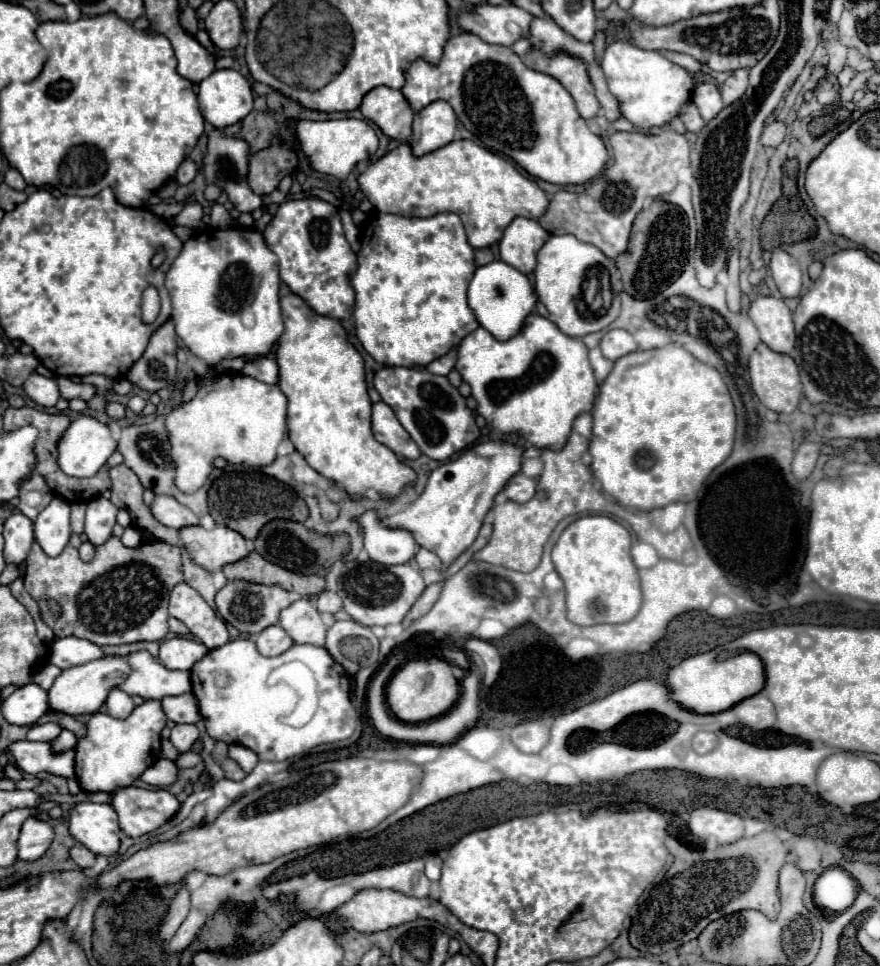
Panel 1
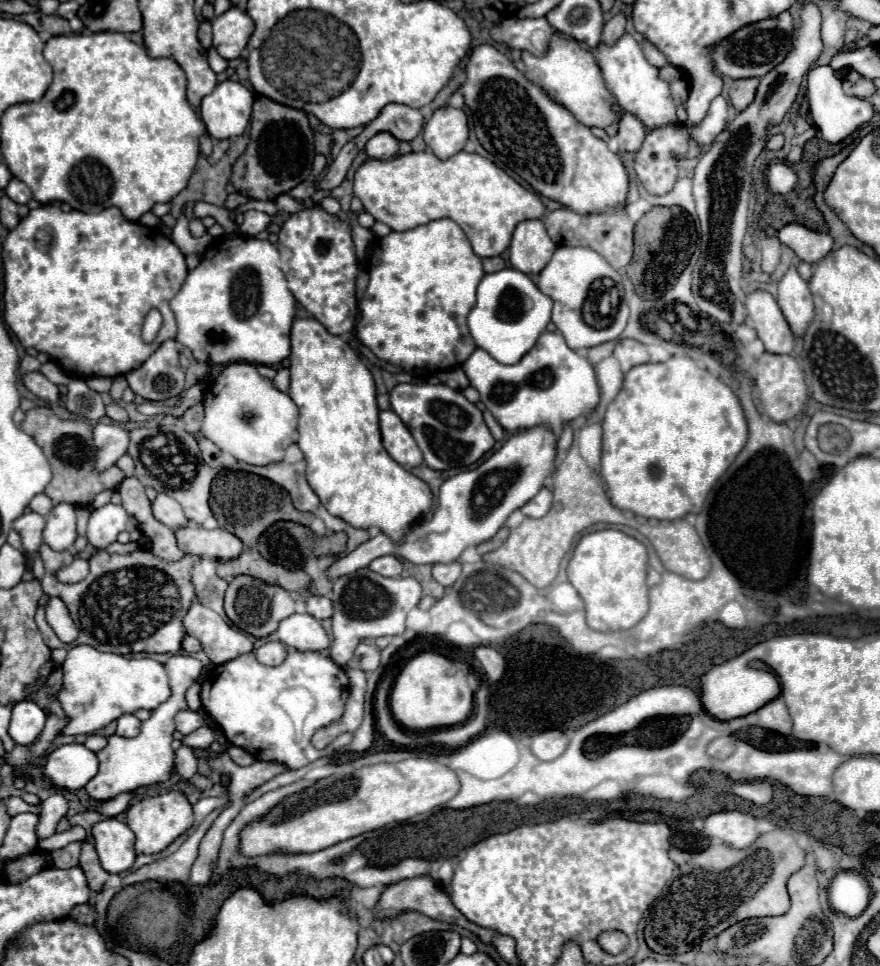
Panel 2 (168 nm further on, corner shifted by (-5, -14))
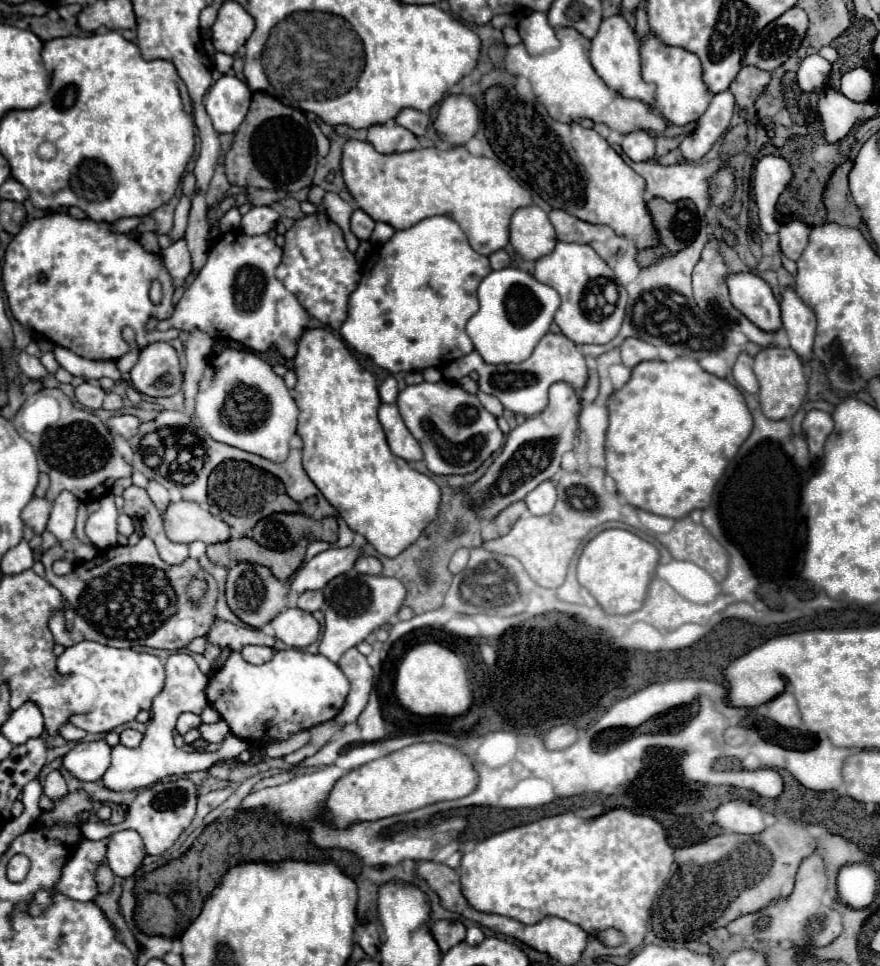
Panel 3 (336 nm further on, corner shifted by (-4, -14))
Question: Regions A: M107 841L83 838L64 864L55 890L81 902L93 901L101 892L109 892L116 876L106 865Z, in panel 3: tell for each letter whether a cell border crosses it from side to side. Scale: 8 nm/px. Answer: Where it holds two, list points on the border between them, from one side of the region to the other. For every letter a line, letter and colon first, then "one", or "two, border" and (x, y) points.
A: two, border (105, 865), (101, 864), (94, 874), (99, 893)

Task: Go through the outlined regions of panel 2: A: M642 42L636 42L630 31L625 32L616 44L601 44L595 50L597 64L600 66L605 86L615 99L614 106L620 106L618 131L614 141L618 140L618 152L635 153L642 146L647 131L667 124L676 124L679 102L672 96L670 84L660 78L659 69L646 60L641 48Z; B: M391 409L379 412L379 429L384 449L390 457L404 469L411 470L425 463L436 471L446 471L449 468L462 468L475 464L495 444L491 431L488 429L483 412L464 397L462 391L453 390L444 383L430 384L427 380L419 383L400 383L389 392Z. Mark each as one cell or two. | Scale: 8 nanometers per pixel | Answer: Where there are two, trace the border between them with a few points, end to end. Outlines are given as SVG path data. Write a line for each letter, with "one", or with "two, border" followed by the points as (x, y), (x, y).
A: two, border (620, 111), (624, 110), (631, 113), (647, 130)
B: two, border (390, 409), (396, 414), (415, 441), (421, 452), (423, 462)

